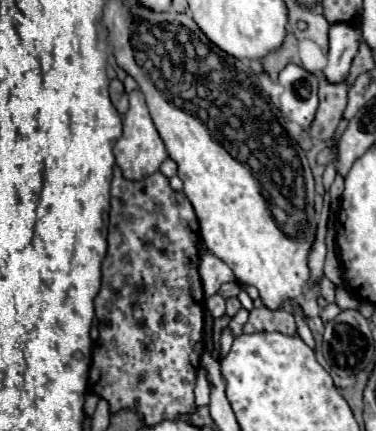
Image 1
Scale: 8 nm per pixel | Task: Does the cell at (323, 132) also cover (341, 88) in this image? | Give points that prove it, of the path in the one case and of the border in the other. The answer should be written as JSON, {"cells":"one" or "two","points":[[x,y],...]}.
{"cells":"one","points":[[338,102]]}

